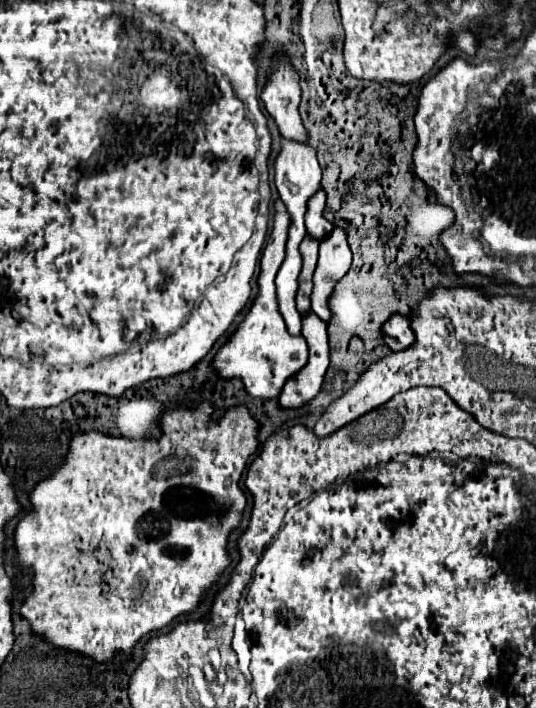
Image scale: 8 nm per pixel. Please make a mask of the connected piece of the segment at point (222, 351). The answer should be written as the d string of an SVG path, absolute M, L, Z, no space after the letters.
M280 199L274 201L274 225L272 233L268 239L268 245L262 253L260 259L260 275L258 275L258 295L246 313L244 321L238 325L238 329L228 337L228 341L218 349L218 353L212 359L212 369L220 379L234 379L238 377L246 391L254 397L278 397L282 391L282 385L286 383L288 377L292 377L298 369L306 365L308 359L308 347L302 335L294 337L286 331L284 319L278 313L278 303L276 303L276 287L274 287L274 277L284 261L284 247L286 247L286 237L288 237L288 227L290 227L290 217L286 213L286 207L282 205Z

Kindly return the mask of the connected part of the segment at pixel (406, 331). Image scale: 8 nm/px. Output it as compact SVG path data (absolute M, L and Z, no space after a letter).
M394 313L394 317L390 317L384 325L382 325L382 333L384 333L384 343L392 349L392 351L402 351L406 347L410 347L414 343L414 333L408 325L408 317L402 317L400 313Z

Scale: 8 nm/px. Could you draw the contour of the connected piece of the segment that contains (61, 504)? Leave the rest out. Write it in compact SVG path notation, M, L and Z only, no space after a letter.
M208 403L200 405L194 411L168 411L162 421L162 437L158 439L126 439L126 437L110 437L104 433L78 433L70 441L70 453L62 467L46 481L38 483L34 491L30 493L32 501L32 511L28 511L18 527L16 527L16 537L14 545L18 551L18 569L32 569L32 583L34 591L22 605L20 613L26 617L36 633L42 633L50 643L62 649L74 649L82 651L84 655L94 657L100 663L112 661L114 653L124 653L130 655L134 643L156 629L166 627L172 619L178 615L184 615L192 611L202 599L204 591L218 581L218 575L230 565L230 555L228 555L228 535L234 527L238 527L246 497L240 489L240 477L244 473L244 467L250 459L250 455L256 451L258 441L256 441L256 431L258 423L250 417L250 413L244 407L232 407L226 411L222 419L212 419L212 409Z

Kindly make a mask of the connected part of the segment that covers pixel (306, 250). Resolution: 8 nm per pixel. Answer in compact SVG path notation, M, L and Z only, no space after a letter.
M304 237L302 245L300 245L300 253L302 253L302 271L300 271L300 283L310 287L312 281L312 273L316 267L316 259L318 259L318 245L320 241L314 241L312 237Z

